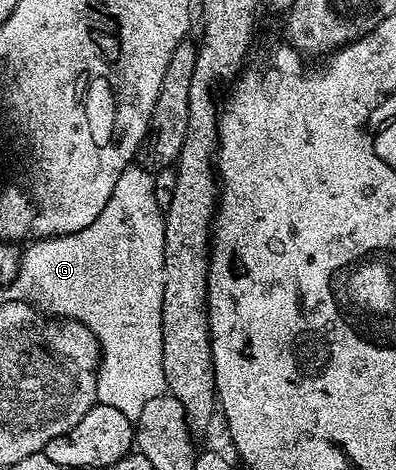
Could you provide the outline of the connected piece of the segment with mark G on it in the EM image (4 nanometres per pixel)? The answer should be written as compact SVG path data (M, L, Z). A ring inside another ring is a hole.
M129 165L118 177L118 185L114 185L114 193L110 193L110 201L106 201L106 209L98 213L98 218L86 229L69 235L55 235L53 239L38 239L27 244L28 248L22 251L22 279L28 287L36 286L42 302L48 306L49 316L63 317L68 321L85 323L91 331L92 336L98 340L100 345L100 366L96 376L96 398L101 403L118 409L118 413L126 413L130 420L140 416L146 401L154 401L154 397L165 394L164 370L162 369L162 273L164 272L164 211L160 209L158 201L155 200L155 185L153 183L153 172L143 171L137 165Z

